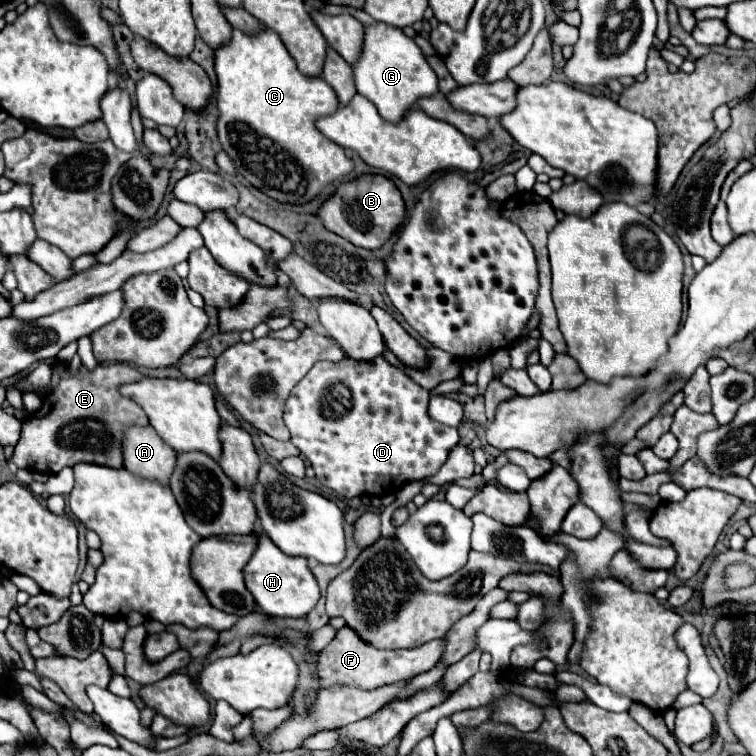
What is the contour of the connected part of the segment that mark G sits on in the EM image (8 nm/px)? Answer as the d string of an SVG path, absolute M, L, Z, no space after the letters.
M382 22L364 26L362 54L354 62L352 72L358 94L366 96L388 122L398 122L420 96L432 96L438 92L438 78L430 64L426 64L426 58L416 42L402 30Z

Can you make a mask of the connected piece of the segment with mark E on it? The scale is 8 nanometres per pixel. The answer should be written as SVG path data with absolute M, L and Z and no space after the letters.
M98 364L94 370L80 366L76 372L62 370L58 386L42 398L42 408L22 422L22 436L14 448L10 462L32 472L58 474L64 466L92 462L110 468L122 468L122 434L124 426L146 426L148 418L140 406L118 394L118 386L140 380L140 374L130 364Z

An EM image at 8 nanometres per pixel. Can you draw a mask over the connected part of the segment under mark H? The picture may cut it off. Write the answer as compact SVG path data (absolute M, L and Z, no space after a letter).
M264 532L258 534L258 546L254 550L254 556L244 566L242 572L246 588L250 590L262 612L268 616L282 616L282 618L306 616L320 598L318 582L310 572L306 558L286 556L280 548L274 548L274 544L270 544L270 538Z

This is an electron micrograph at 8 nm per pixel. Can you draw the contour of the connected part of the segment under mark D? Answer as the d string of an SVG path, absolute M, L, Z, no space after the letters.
M382 356L370 360L366 366L350 362L354 360L316 362L296 384L284 410L284 422L292 432L292 444L310 460L320 484L344 498L356 498L364 494L396 494L412 480L434 476L458 444L458 430L432 420L428 416L430 392Z

